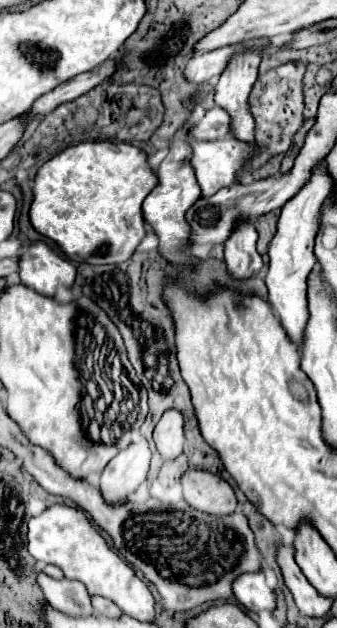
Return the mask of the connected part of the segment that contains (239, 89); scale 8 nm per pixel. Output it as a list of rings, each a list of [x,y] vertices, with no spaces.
[[[250,52],[250,56],[234,56],[222,72],[214,94],[214,104],[224,108],[230,116],[230,134],[244,144],[256,142],[254,116],[250,112],[248,96],[258,78],[258,64],[258,52]]]

